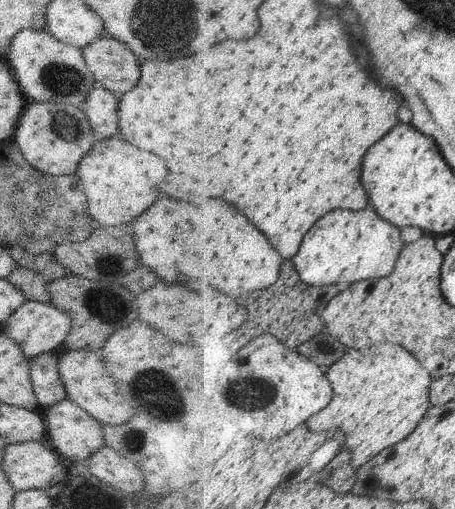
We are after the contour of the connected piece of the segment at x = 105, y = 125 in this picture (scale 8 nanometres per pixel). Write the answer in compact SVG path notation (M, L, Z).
M95 86L79 109L87 116L95 138L106 140L118 135L118 105L122 94Z

